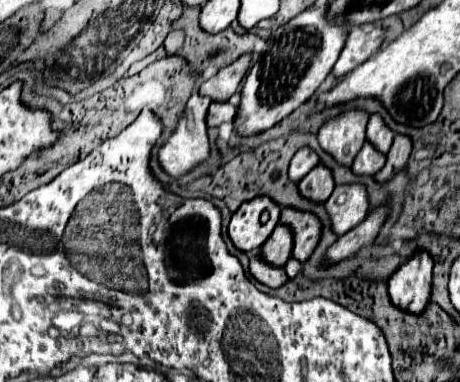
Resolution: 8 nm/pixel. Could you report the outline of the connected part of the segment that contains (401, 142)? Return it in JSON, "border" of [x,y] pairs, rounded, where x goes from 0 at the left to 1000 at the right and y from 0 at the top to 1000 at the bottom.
{"border":[[[861,351],[861,356],[857,356],[857,372],[852,372],[843,403],[839,403],[839,429],[835,429],[835,440],[817,455],[817,471],[835,476],[835,471],[843,471],[857,450],[865,450],[870,440],[878,440],[883,424],[887,424],[891,393],[896,393],[896,361],[883,356],[883,351]]]}

